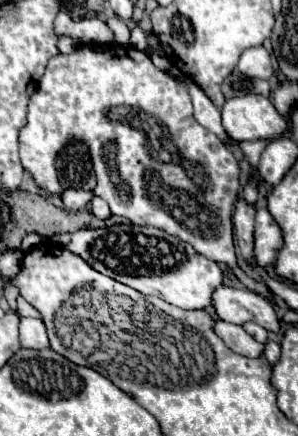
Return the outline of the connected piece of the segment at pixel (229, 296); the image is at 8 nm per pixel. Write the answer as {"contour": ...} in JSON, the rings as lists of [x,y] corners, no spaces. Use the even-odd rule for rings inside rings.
{"contour":[[[226,285],[218,287],[212,297],[216,315],[222,321],[234,325],[244,325],[246,321],[252,321],[276,335],[280,333],[280,319],[274,311],[274,305],[266,297],[254,291],[232,289]]]}

